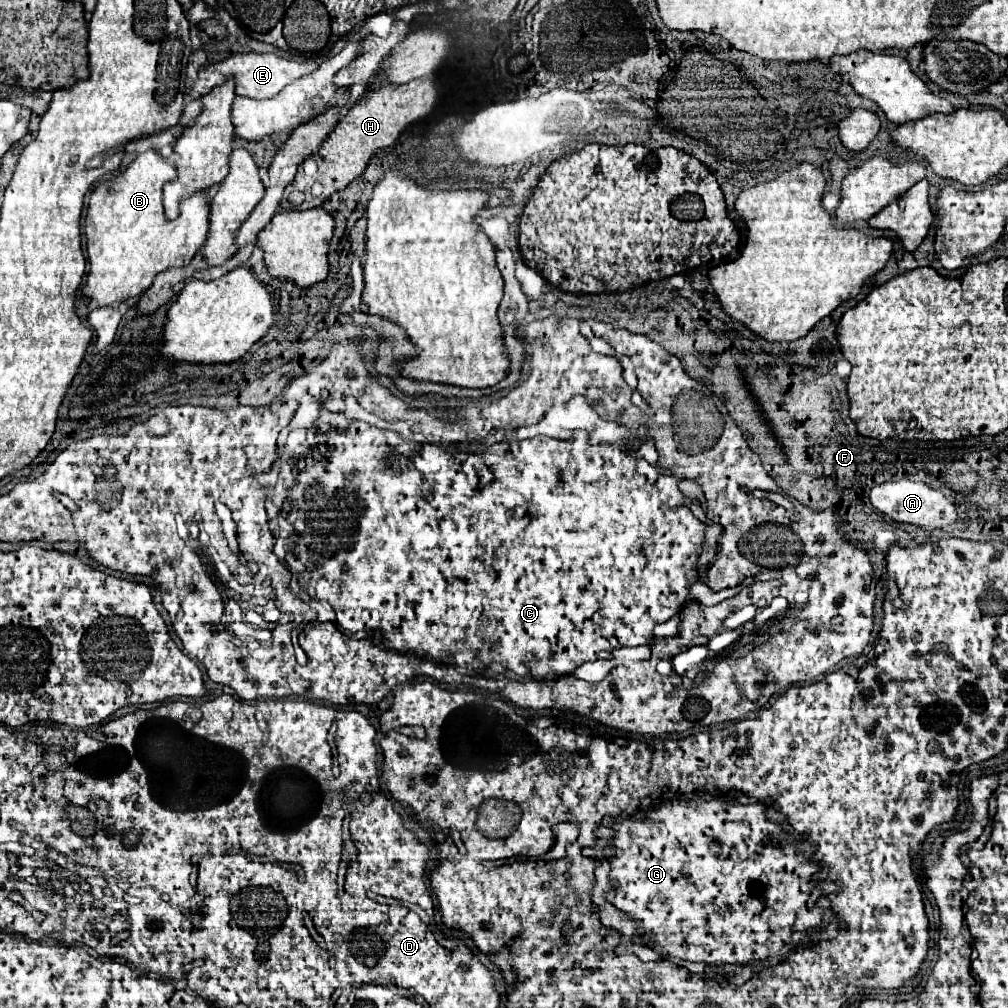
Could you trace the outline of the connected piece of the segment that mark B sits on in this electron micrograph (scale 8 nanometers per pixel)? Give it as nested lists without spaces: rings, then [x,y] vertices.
[[[151,148],[137,154],[125,172],[95,186],[85,218],[89,258],[89,276],[81,290],[85,298],[97,302],[99,306],[111,306],[125,302],[127,298],[137,298],[153,284],[159,272],[191,262],[207,240],[209,204],[205,202],[205,192],[193,194],[181,202],[179,218],[167,222],[161,188],[165,182],[175,178],[177,172],[173,164]]]

